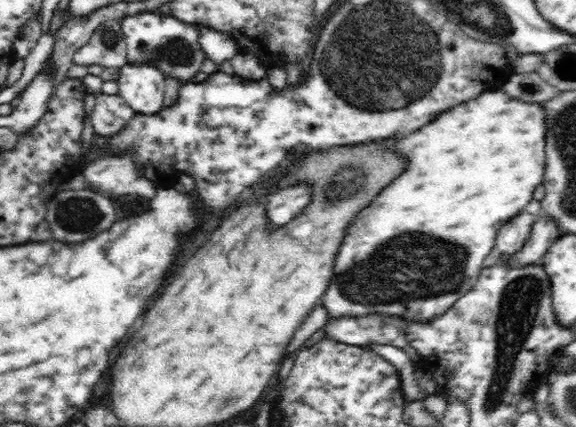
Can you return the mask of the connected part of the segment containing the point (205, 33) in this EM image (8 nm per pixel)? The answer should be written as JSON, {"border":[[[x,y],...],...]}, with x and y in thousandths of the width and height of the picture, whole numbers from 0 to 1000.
{"border":[[[344,54],[340,61],[347,70],[347,91],[344,91],[347,108],[358,122],[359,136],[377,155],[385,152],[385,143],[392,143],[392,138],[403,138],[415,119],[410,98],[398,82],[366,63],[354,63],[351,54]]]}

